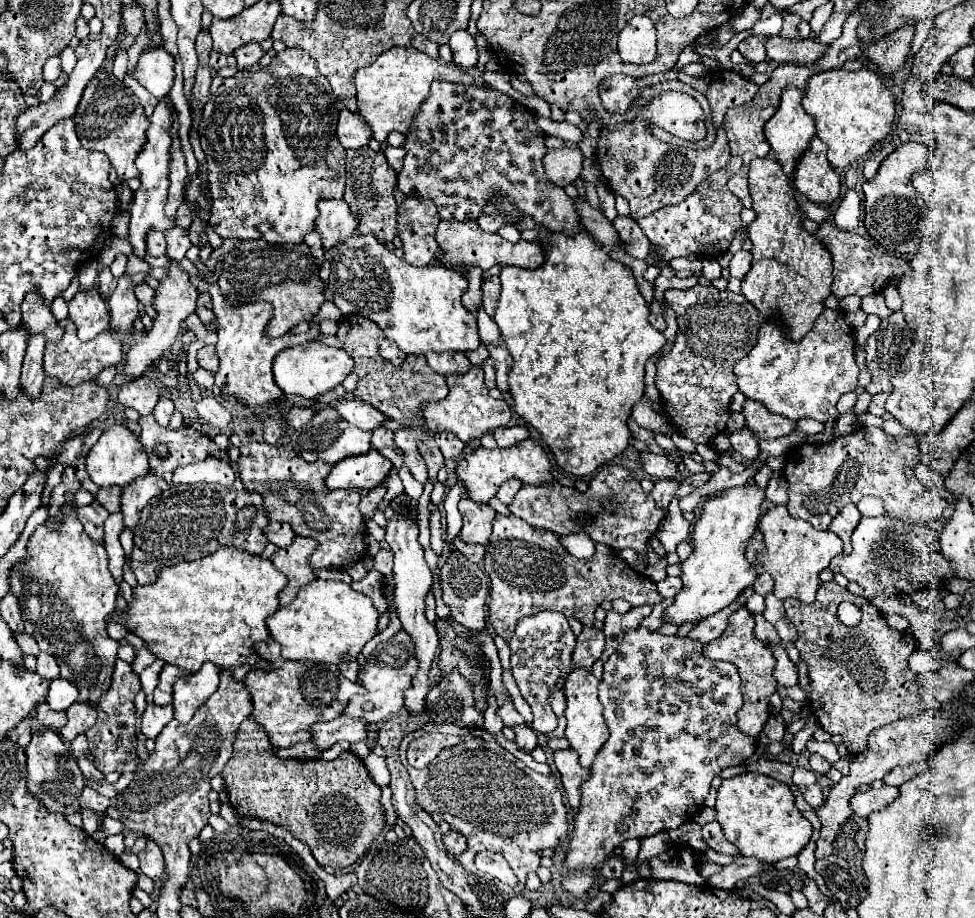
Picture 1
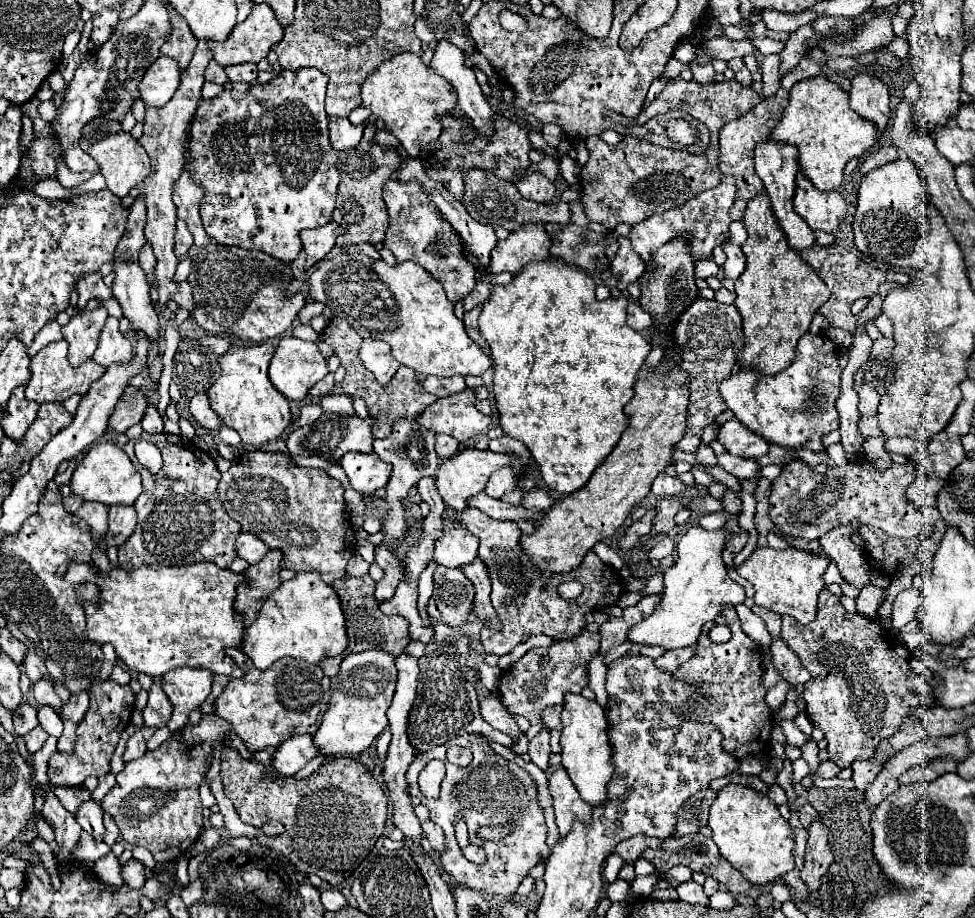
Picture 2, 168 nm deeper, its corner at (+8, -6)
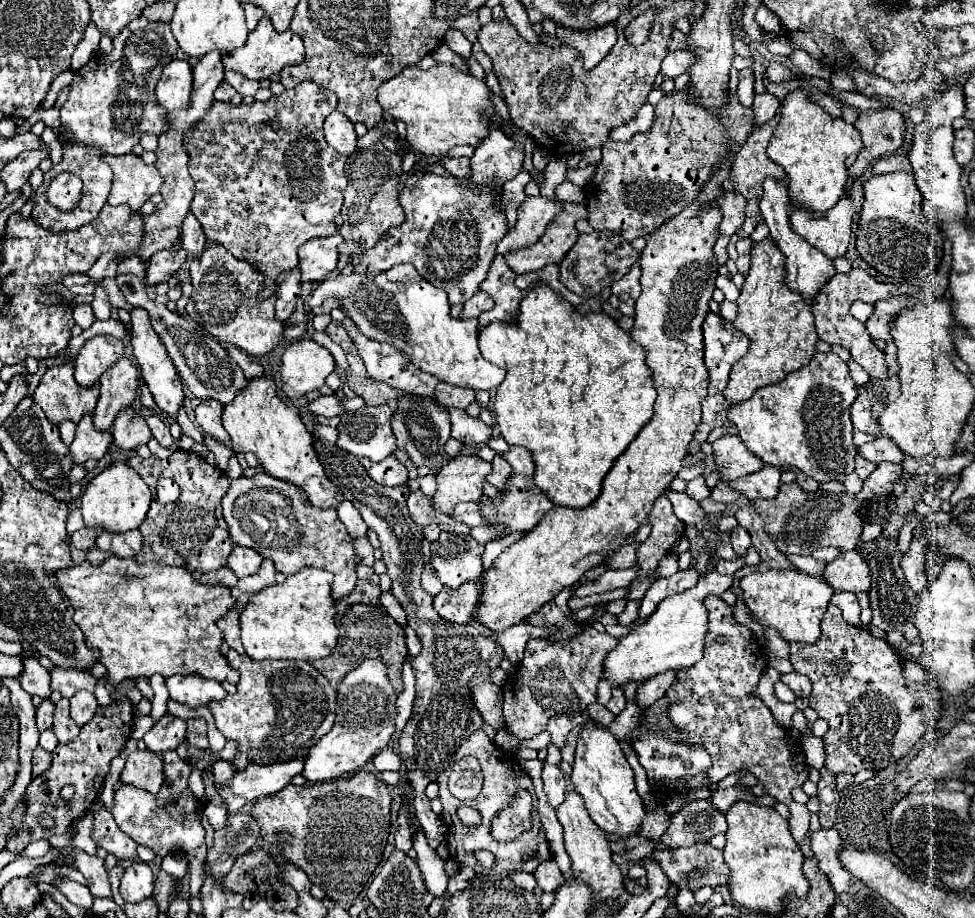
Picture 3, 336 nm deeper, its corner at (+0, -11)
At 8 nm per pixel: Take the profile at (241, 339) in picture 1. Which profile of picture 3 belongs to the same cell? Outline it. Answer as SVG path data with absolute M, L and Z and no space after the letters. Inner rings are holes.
M269 374L249 380L247 388L235 396L231 406L225 406L223 428L229 432L235 452L253 452L269 476L295 484L305 492L313 506L327 510L337 508L345 500L343 492L325 476L325 470L315 456L311 436L297 414L297 408L289 408L281 402L275 392L275 382Z

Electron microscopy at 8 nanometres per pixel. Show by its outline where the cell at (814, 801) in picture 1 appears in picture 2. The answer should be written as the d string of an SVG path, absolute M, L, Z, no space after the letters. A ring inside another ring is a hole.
M807 803L807 805L803 805L801 809L799 809L799 821L801 821L801 825L807 829L809 827L809 823L813 821L813 819L817 819L817 811L815 811L815 807L811 805L811 803Z

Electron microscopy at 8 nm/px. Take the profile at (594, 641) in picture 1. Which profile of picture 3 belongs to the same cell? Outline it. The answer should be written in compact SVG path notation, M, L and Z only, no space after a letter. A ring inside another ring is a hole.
M585 628L569 640L531 640L519 670L503 686L505 728L517 738L527 740L541 734L547 720L559 714L581 714L597 700L597 682L603 676L603 656L617 646L617 638L595 628Z

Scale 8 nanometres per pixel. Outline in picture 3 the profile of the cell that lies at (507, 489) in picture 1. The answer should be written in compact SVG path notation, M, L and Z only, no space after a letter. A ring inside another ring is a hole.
M495 454L495 458L493 458L491 464L493 464L493 470L489 472L487 480L489 480L495 488L503 488L503 484L507 482L507 478L509 478L509 474L511 474L511 466L503 460L501 454Z

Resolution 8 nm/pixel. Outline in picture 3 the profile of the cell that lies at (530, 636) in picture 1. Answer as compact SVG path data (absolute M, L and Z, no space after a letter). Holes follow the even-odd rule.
M551 764L543 766L543 784L545 784L545 794L549 798L549 804L553 806L553 810L559 808L559 804L563 804L565 800L565 792L567 792L567 782L563 776L563 770Z

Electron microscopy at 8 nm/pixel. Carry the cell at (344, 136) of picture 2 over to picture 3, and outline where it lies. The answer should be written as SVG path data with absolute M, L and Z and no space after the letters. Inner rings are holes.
M331 112L325 120L325 140L329 142L329 146L333 146L339 154L349 156L351 152L355 152L355 142L357 142L357 134L353 130L353 122L347 120L347 116L343 116L341 112Z

